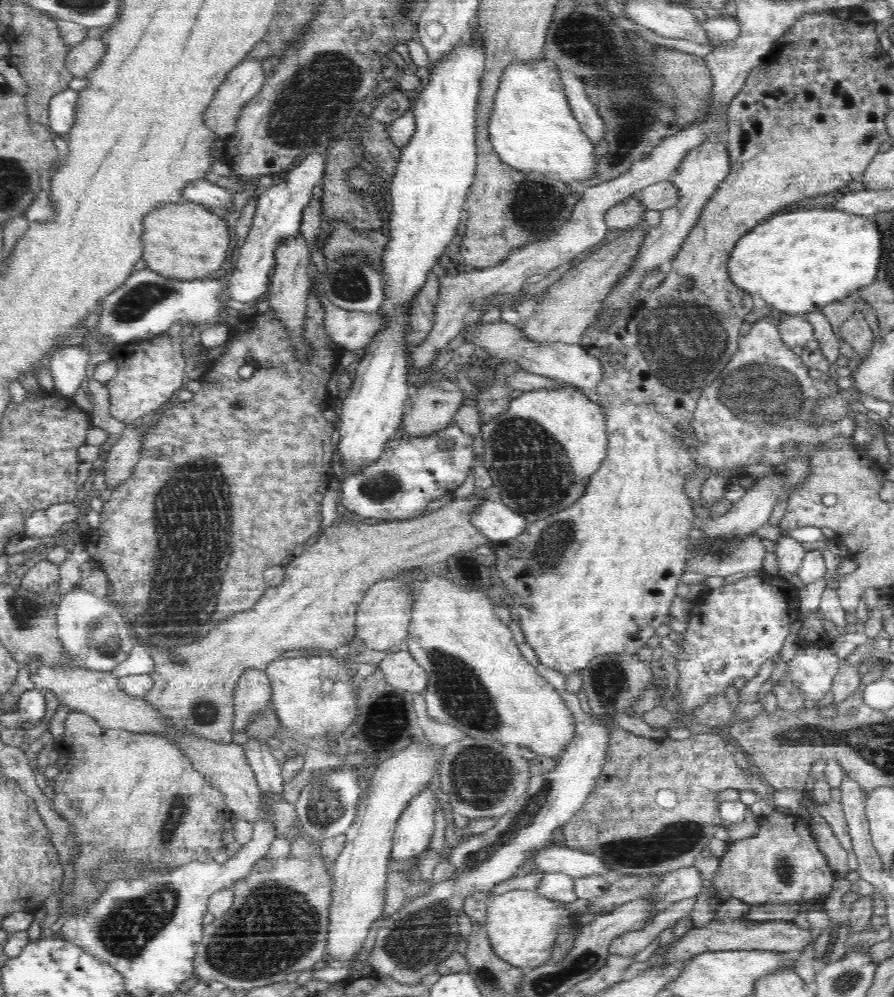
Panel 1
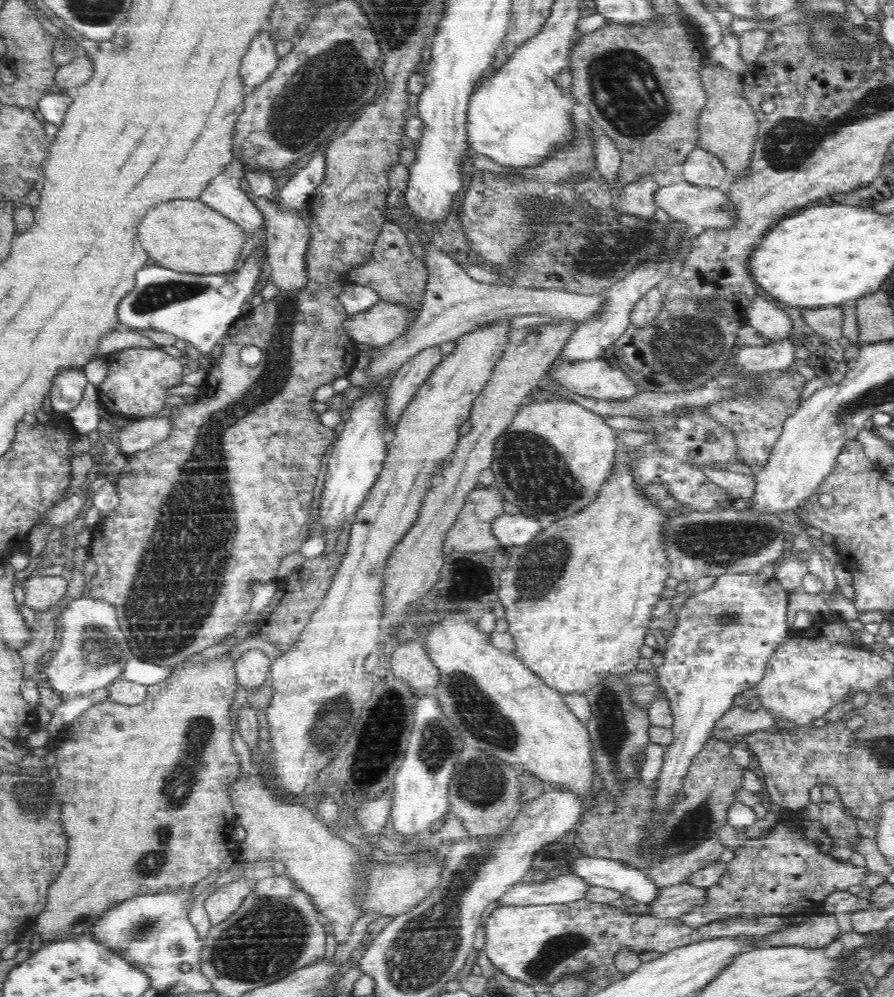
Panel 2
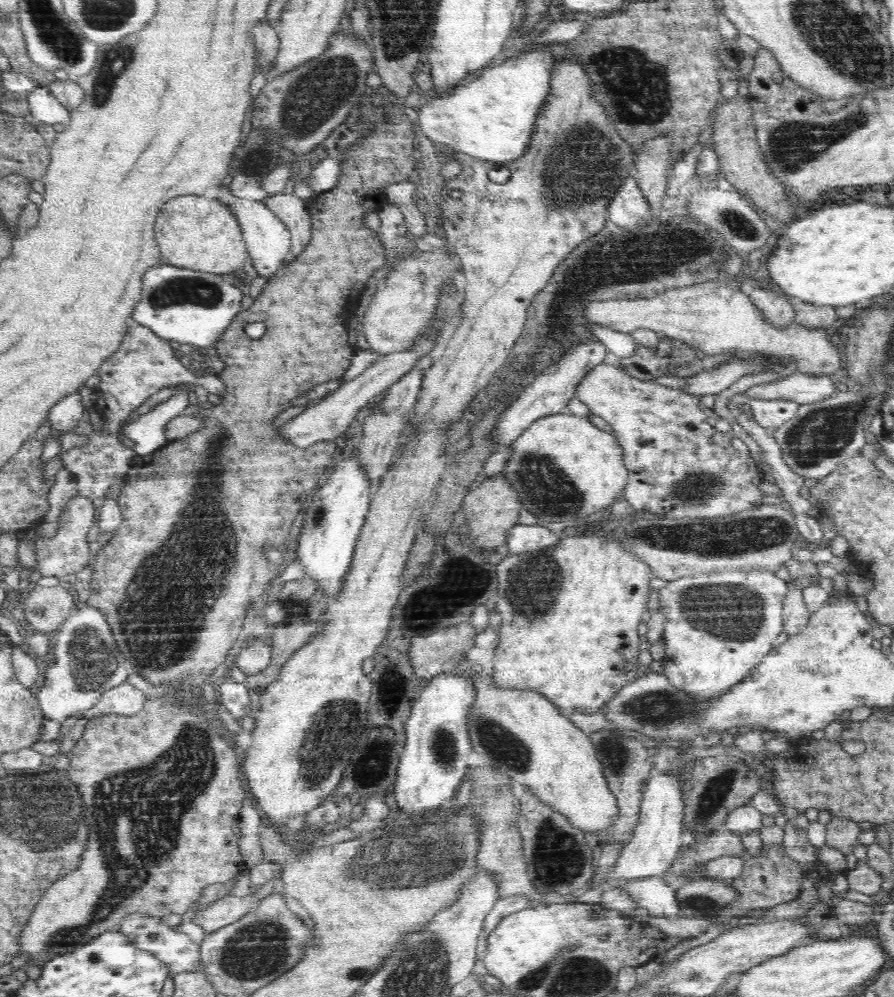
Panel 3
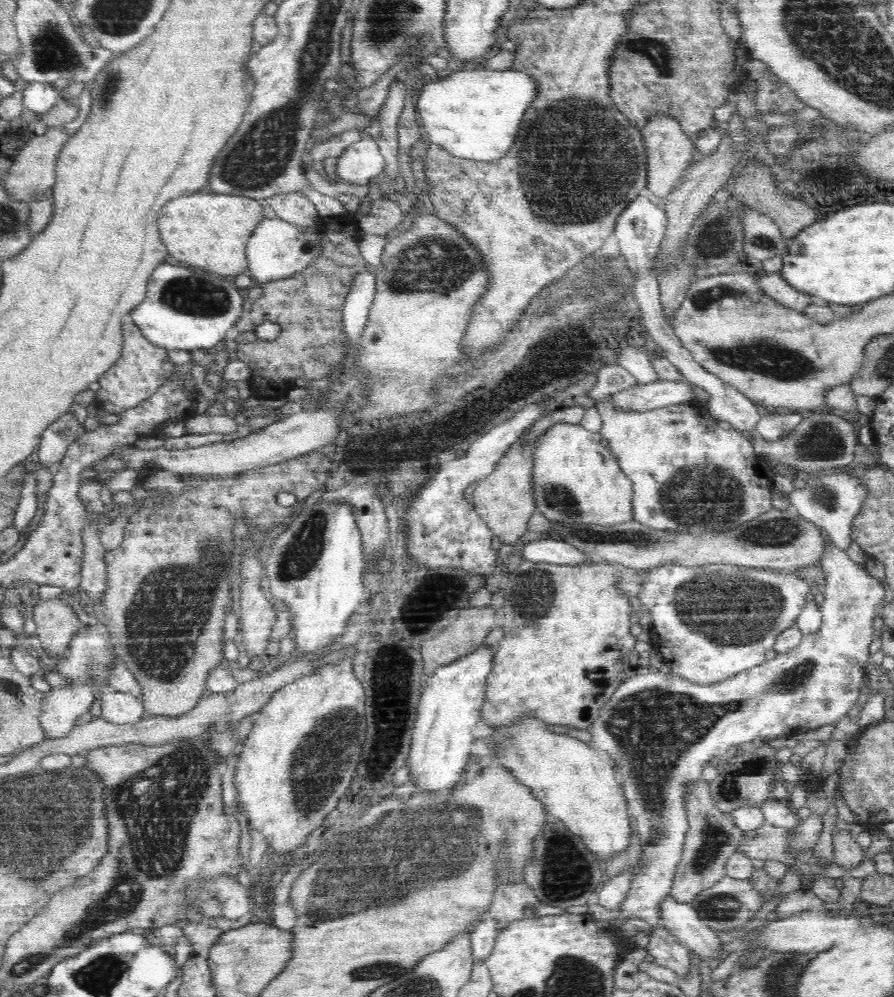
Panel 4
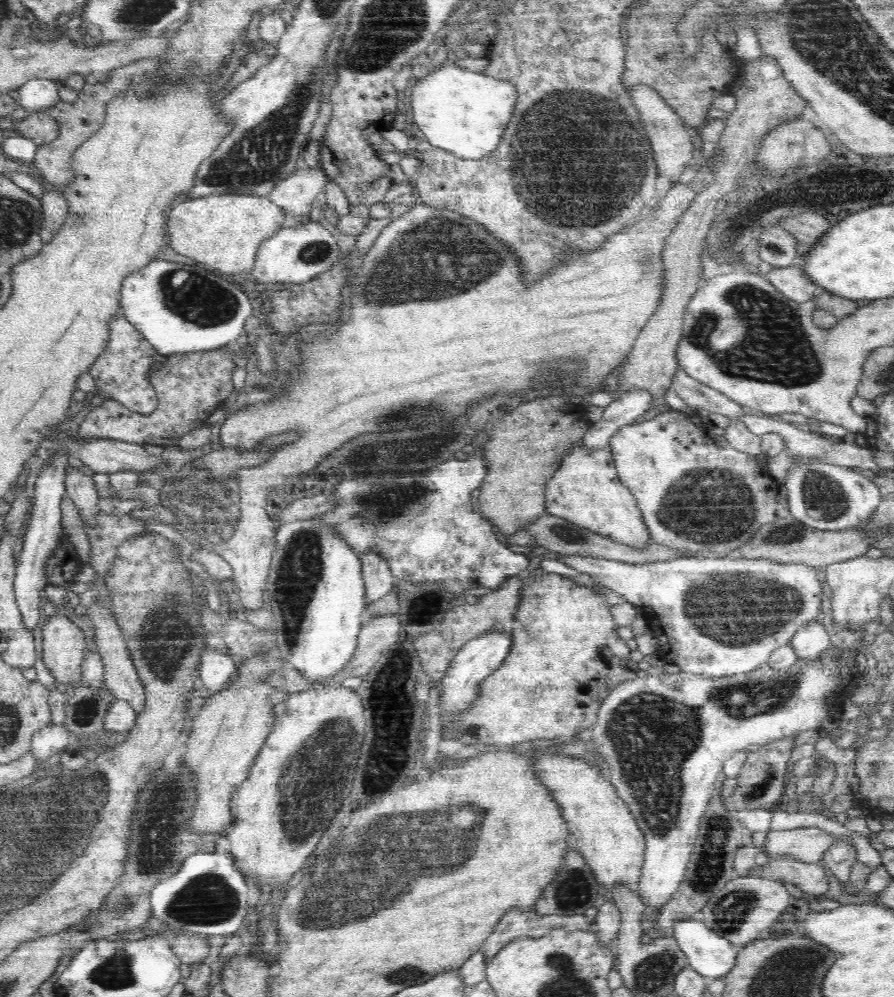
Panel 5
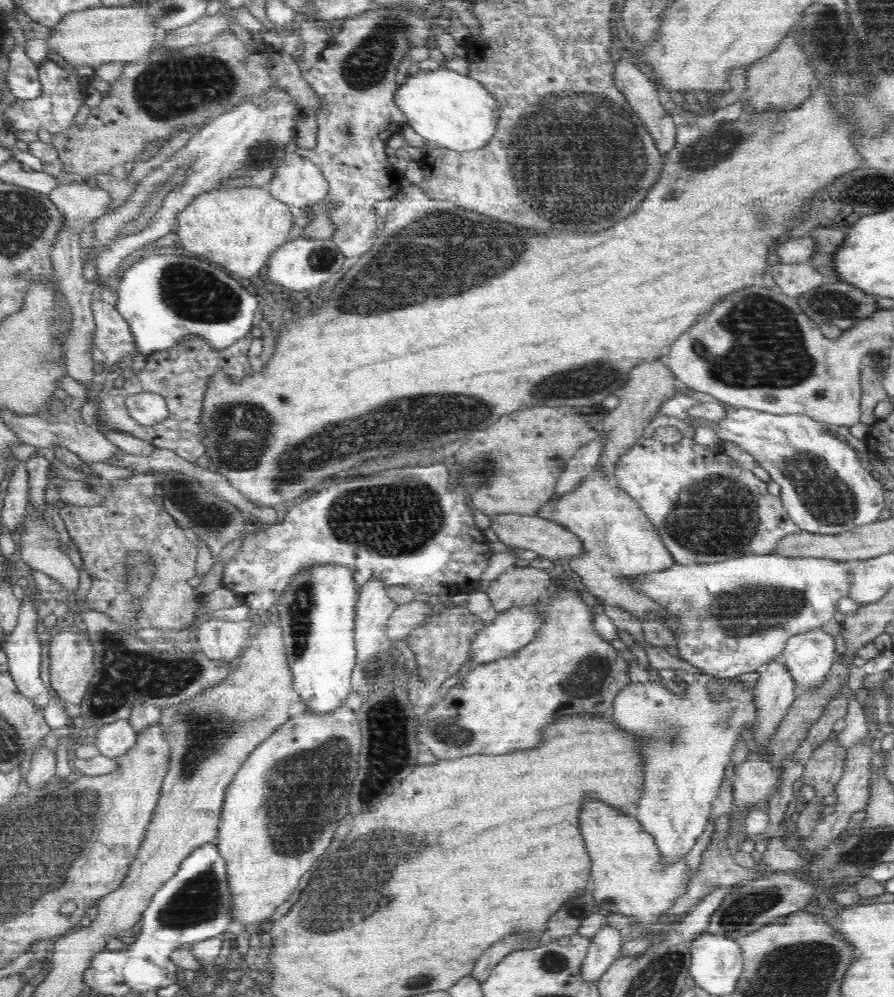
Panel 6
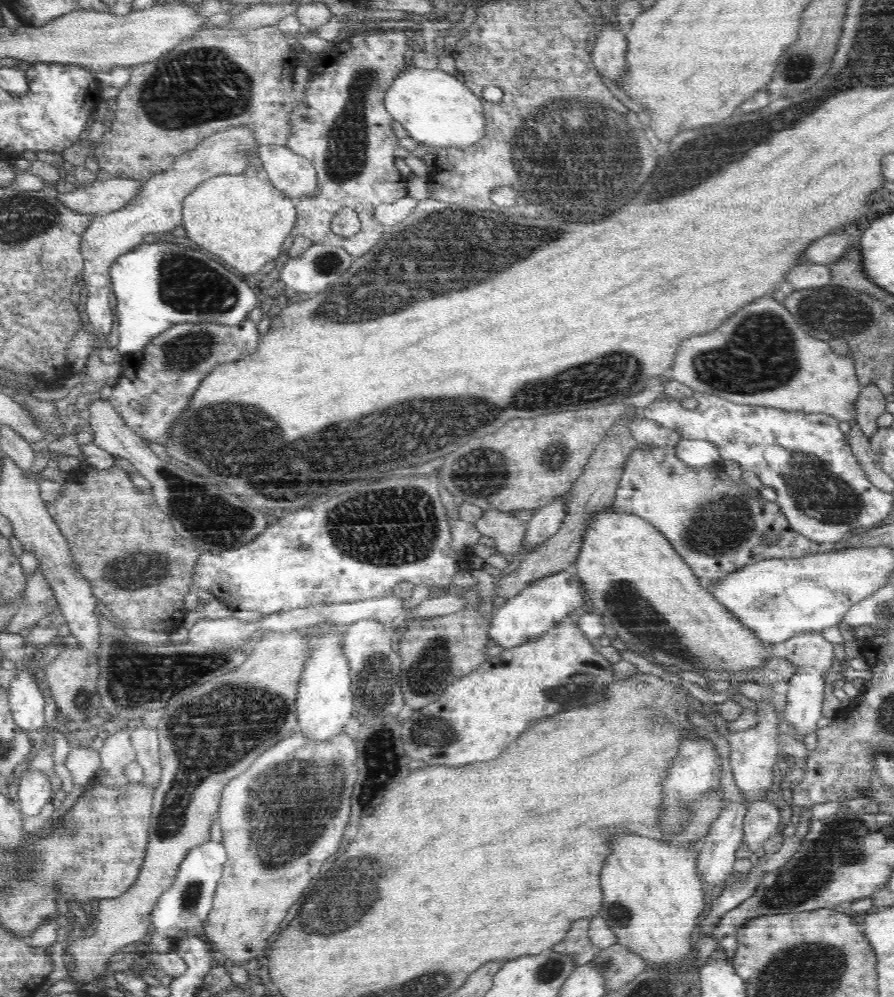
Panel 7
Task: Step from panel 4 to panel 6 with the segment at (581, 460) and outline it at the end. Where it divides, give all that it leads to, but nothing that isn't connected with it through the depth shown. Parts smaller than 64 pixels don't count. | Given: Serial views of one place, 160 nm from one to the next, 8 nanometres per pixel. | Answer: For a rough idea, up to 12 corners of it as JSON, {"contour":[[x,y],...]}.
{"contour":[[597,466],[535,512],[568,528],[584,595],[675,616],[630,576],[674,557],[640,505]]}

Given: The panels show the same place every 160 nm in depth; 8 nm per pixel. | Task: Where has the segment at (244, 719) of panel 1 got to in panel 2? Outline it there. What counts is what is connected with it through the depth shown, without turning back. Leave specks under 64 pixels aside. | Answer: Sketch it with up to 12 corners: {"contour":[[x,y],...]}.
{"contour":[[260,650],[236,659],[238,684],[248,692],[269,681],[272,659]]}

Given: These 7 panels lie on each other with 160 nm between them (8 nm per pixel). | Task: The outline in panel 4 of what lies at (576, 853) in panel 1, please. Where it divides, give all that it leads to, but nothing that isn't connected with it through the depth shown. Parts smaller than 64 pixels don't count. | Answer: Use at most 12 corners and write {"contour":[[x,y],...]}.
{"contour":[[672,896],[660,923],[700,960],[720,960],[718,932]]}

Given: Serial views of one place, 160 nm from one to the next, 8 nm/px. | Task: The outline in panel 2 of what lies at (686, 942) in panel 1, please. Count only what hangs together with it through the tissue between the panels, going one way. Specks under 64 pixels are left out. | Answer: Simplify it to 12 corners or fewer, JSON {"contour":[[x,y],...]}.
{"contour":[[834,915],[814,918],[756,938],[758,948],[819,949],[840,933]]}

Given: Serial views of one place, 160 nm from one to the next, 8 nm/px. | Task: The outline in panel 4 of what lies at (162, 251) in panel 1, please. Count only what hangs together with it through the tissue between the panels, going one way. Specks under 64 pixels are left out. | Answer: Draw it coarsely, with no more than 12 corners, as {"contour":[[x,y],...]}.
{"contour":[[201,190],[160,210],[178,262],[243,278],[263,202]]}

